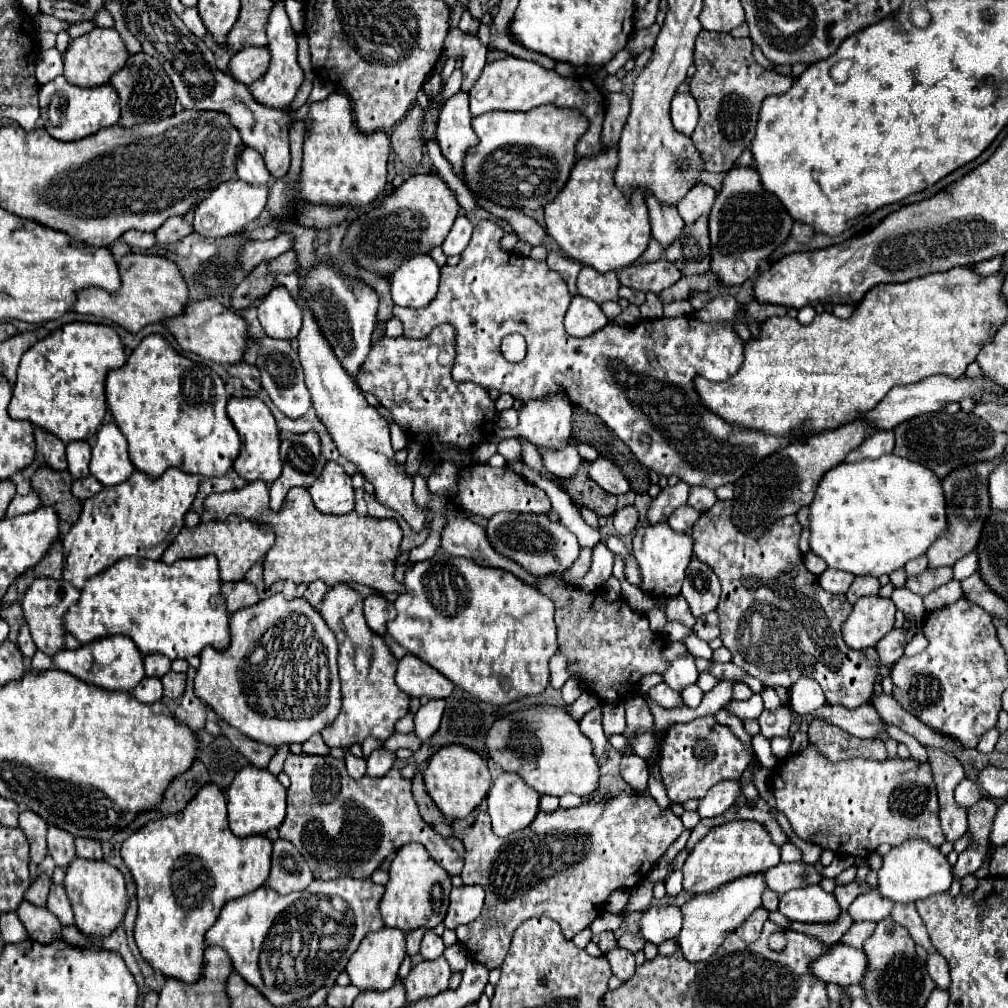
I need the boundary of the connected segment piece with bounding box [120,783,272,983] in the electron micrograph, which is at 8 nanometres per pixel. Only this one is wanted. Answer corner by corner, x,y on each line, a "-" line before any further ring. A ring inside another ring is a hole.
210,783
200,789
196,799
192,799
180,815
152,821
140,831
132,833
124,841
120,853
138,885
138,919
134,937
140,955
166,977
180,979
184,983
196,983
204,965
206,931
216,923
224,903
256,891
266,883
270,875
272,841
264,835
252,835
246,839
234,837
226,819
226,797
214,783
-
148,887
154,887
152,895
146,893

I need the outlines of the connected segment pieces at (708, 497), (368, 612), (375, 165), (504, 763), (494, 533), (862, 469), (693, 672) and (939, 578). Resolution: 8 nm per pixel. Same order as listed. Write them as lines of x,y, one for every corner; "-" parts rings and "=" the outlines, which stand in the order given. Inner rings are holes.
690,487
690,493
688,493
688,505
694,507
696,511
706,511
710,509
718,499
714,495
714,491
710,489
704,489
704,487
=
374,593
364,599
364,615
366,615
368,627
374,633
386,635
386,623
388,623
388,619
396,617
396,609
386,597
=
330,93
322,101
310,103
304,119
308,131
302,147
300,195
310,203
368,205
386,187
390,143
386,131
360,131
352,121
352,103
344,93
=
538,705
520,711
516,719
498,719
488,731
486,747
490,759
502,771
520,775
524,783
540,795
562,797
564,793
574,793
586,799
598,787
600,767
592,755
592,743
580,731
578,721
574,721
564,709
=
498,513
490,519
486,531
488,531
488,539
492,541
498,553
504,553
514,561
520,561
520,565
524,565
530,573
536,575
546,575
552,571
562,573
570,569
582,549
576,535
564,523
552,521
548,515
=
892,453
880,459
840,463
826,471
816,485
816,493
808,509
810,549
818,553
828,567
854,575
880,577
900,569
906,565
906,561
926,553
928,545
946,529
946,509
940,479
934,473
928,473
924,465
=
680,655
678,659
670,661
670,665
668,665
668,669
664,673
666,675
662,675
662,677
676,691
682,691
684,687
694,685
698,681
698,675
700,675
692,655
=
928,567
924,573
916,575
916,577
908,577
906,587
918,595
928,595
930,591
934,591
936,587
948,583
952,579
952,569
950,567
940,567
940,569
932,569

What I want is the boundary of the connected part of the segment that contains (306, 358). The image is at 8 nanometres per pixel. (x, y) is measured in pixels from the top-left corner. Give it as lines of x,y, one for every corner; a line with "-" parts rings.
304,309
304,325
298,341
298,355
304,367
308,391
312,395
312,405
320,421
326,425
330,437
334,439
340,455
350,459
374,485
376,499
382,505
398,511
414,531
422,531
426,527
428,515
424,509
416,507
412,497
412,477
406,473
404,465
398,465
394,459
394,449
390,445
390,423
374,407
368,405
364,393
356,387
352,377
348,377
340,361
336,361
336,355
332,353
332,349
328,349
324,337
320,337
320,329
316,329
316,323
312,321
312,313
308,313
308,309

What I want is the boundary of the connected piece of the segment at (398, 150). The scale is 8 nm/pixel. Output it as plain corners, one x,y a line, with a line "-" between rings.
416,103
404,117
404,121
400,121
400,125
394,127
392,131
392,149
394,153
400,157
400,161
408,167
418,167
420,159
422,159
422,147
424,143
420,141
420,113
422,107

